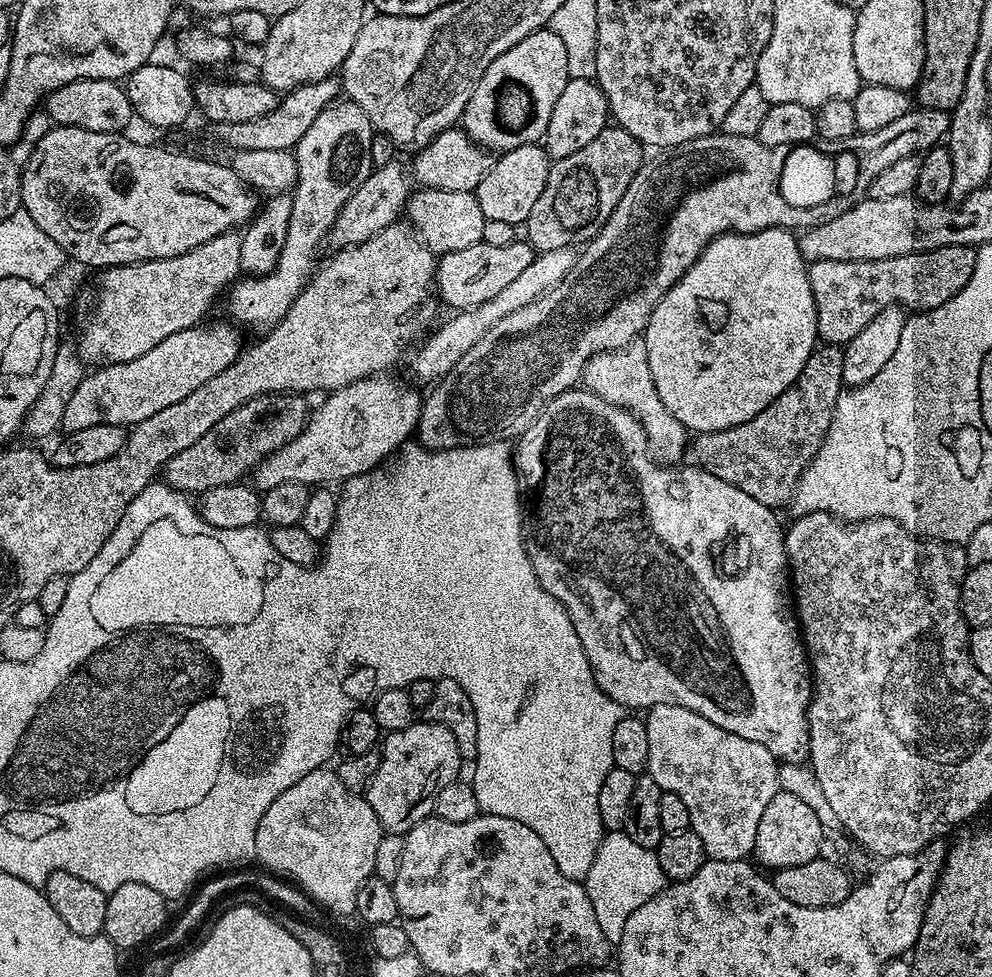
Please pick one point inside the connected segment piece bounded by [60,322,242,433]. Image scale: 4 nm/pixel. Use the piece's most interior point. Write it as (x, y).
(127, 393)

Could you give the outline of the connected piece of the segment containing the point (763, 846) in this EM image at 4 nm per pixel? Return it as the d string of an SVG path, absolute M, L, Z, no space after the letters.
M778 791L774 794L774 798L770 798L770 806L766 806L766 810L762 813L762 822L758 822L754 856L768 870L802 866L802 862L810 862L819 857L824 835L826 835L825 828L803 800L797 795Z

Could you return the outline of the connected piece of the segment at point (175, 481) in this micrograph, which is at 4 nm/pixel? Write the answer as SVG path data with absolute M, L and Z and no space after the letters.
M273 394L258 396L235 408L226 414L226 418L214 422L212 429L202 434L194 446L182 450L182 454L174 454L174 458L166 462L163 483L185 494L199 494L214 490L214 486L241 483L247 472L248 475L255 473L266 457L286 446L286 442L298 438L310 415L310 407L304 400L307 399L300 394Z

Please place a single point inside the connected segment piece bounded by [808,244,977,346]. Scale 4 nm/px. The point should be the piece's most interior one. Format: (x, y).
(847, 295)

